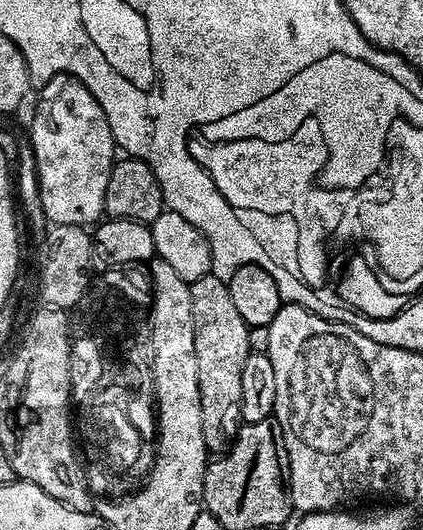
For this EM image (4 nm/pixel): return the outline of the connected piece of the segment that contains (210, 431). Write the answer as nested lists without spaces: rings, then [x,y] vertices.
[[[206,273],[201,279],[189,284],[189,304],[193,307],[193,347],[197,359],[197,387],[201,395],[201,431],[208,454],[222,455],[235,444],[243,416],[241,415],[241,370],[245,359],[251,354],[249,347],[249,326],[237,312],[233,298],[229,296],[226,281]]]

